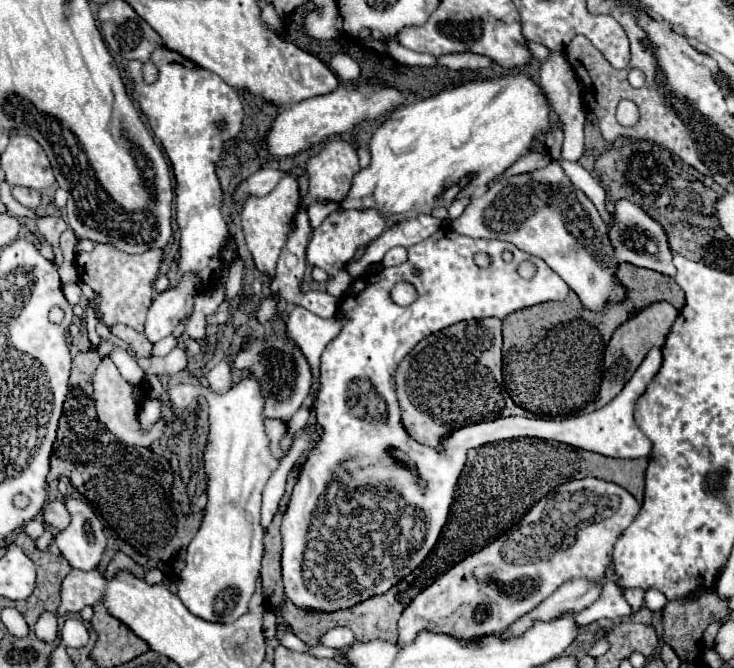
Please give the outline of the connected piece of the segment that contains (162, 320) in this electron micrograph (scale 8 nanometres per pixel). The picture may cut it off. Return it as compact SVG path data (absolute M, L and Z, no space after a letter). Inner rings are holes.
M185 274L181 278L181 284L165 290L153 300L145 320L145 336L149 338L149 342L167 338L179 324L179 320L191 314L193 300L199 294L199 284L201 282L195 276Z

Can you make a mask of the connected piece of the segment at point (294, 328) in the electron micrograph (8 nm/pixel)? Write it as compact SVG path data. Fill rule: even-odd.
M301 306L295 308L287 318L287 328L299 344L301 352L307 356L313 374L319 374L319 356L325 346L341 332L345 322L347 318L337 314L331 318L319 318Z

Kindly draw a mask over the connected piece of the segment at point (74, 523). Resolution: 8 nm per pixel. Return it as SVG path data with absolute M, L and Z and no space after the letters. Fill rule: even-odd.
M67 496L65 506L71 514L71 522L53 536L53 542L73 568L93 570L103 560L107 546L103 522L89 502L81 498Z

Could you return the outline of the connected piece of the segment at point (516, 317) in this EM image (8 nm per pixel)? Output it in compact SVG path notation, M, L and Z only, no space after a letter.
M619 264L615 276L627 290L627 298L619 306L591 312L579 302L575 292L569 292L563 302L543 302L531 306L533 310L523 308L503 318L503 380L507 394L517 406L539 418L553 418L585 408L599 390L603 350L615 328L653 302L667 300L677 310L685 306L685 294L671 276L633 264Z

